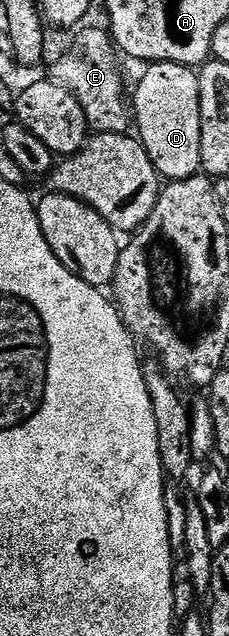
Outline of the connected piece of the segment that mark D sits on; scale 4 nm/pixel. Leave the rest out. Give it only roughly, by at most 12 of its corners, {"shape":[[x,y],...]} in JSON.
{"shape":[[143,70],[137,137],[163,179],[202,170],[199,71]]}

